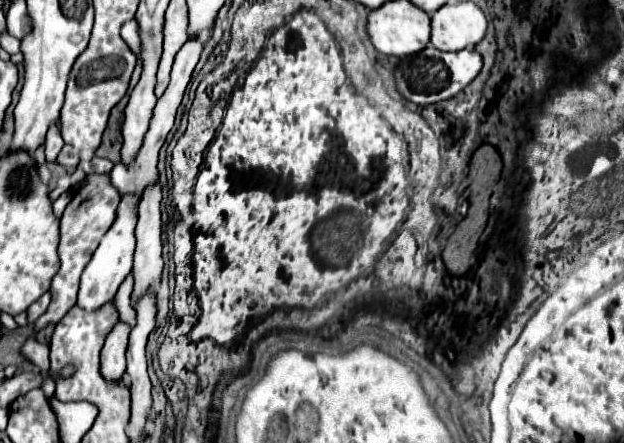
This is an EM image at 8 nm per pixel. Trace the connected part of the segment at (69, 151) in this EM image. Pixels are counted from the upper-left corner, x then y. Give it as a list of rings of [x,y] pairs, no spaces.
[[[64,144],[64,148],[60,150],[56,162],[58,162],[60,166],[64,166],[64,168],[68,168],[68,166],[76,166],[76,164],[78,164],[78,152],[76,152],[72,146]]]

